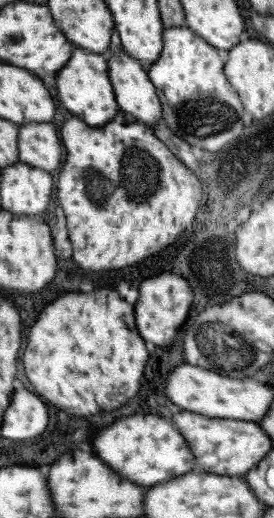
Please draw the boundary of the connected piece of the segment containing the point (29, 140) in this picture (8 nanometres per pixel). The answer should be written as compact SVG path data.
M29 122L18 125L18 160L35 169L50 172L59 167L61 145L52 122Z

